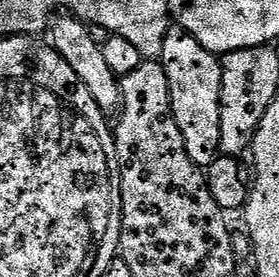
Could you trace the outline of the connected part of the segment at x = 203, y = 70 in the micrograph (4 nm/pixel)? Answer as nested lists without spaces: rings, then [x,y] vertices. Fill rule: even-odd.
[[[172,27],[169,28],[164,40],[159,60],[170,79],[172,114],[182,131],[186,151],[201,170],[207,171],[221,156],[220,100],[222,99],[222,75],[224,74],[221,58],[206,47],[202,47],[202,43],[194,39],[194,35],[190,35],[179,27]]]

